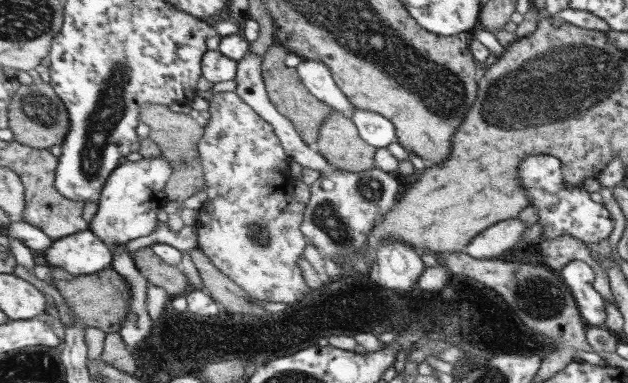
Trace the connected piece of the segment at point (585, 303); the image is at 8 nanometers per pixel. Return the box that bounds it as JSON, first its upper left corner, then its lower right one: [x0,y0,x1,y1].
[559,260,605,326]

